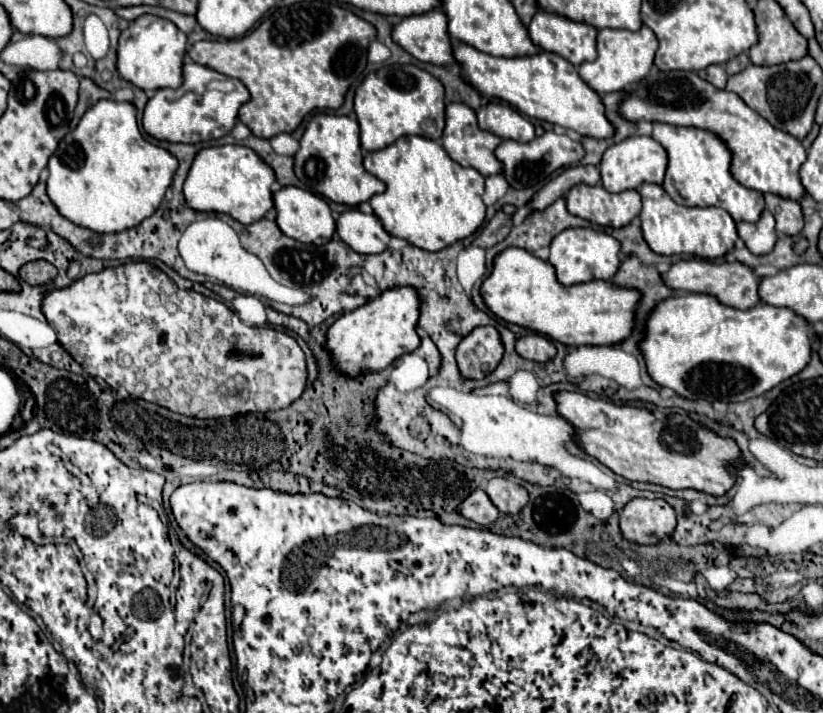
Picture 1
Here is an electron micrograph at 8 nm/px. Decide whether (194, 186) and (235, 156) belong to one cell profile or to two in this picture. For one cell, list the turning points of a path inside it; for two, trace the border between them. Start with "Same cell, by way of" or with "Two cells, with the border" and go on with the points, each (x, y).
Same cell, by way of (194, 184)

